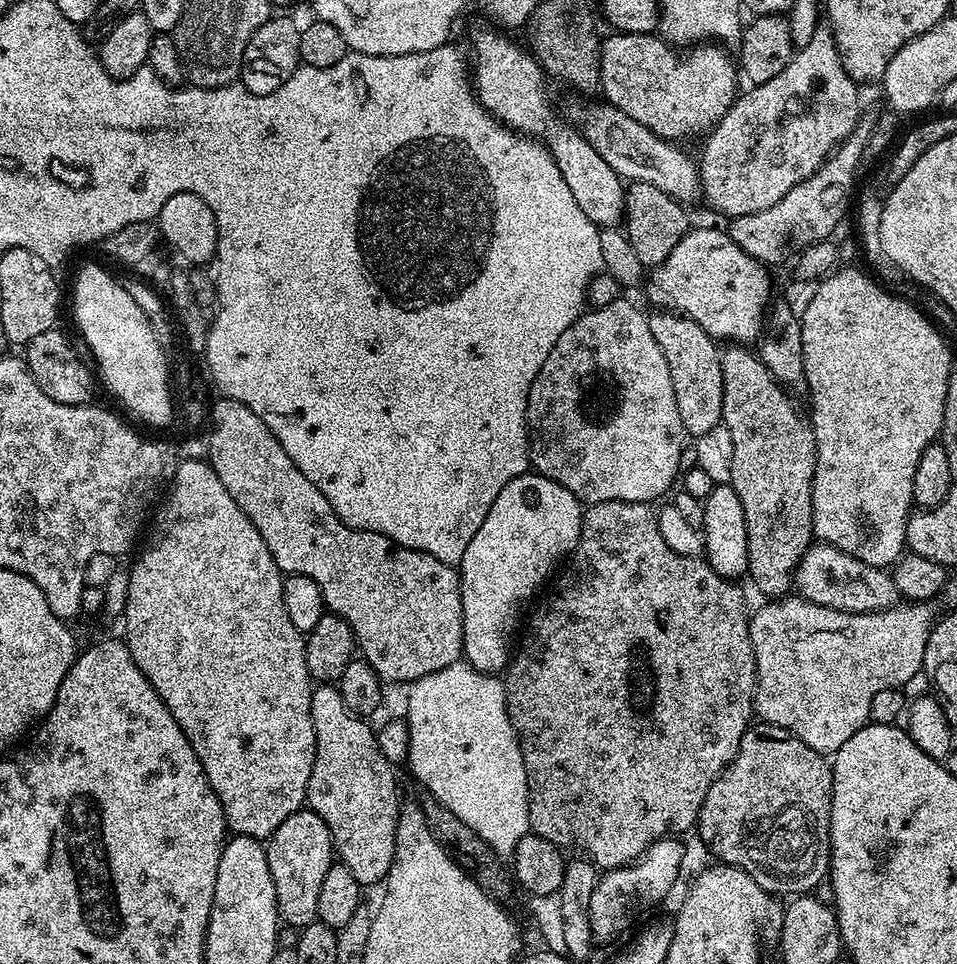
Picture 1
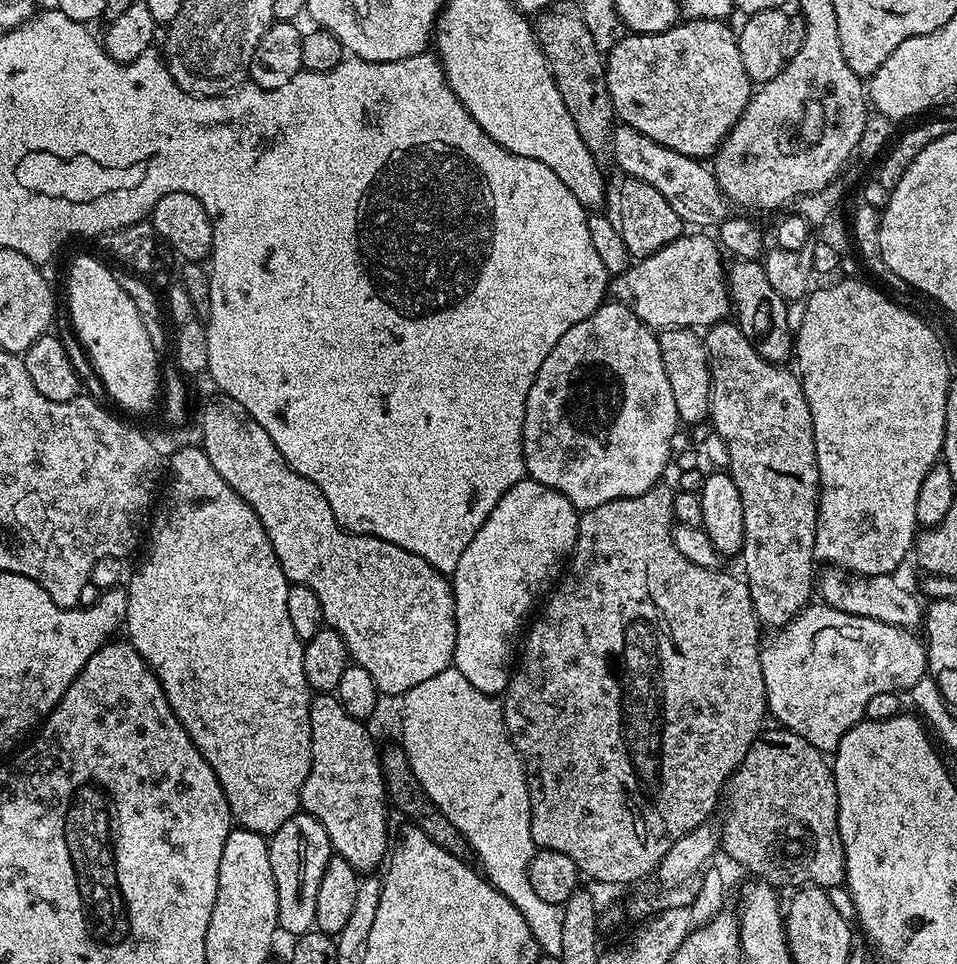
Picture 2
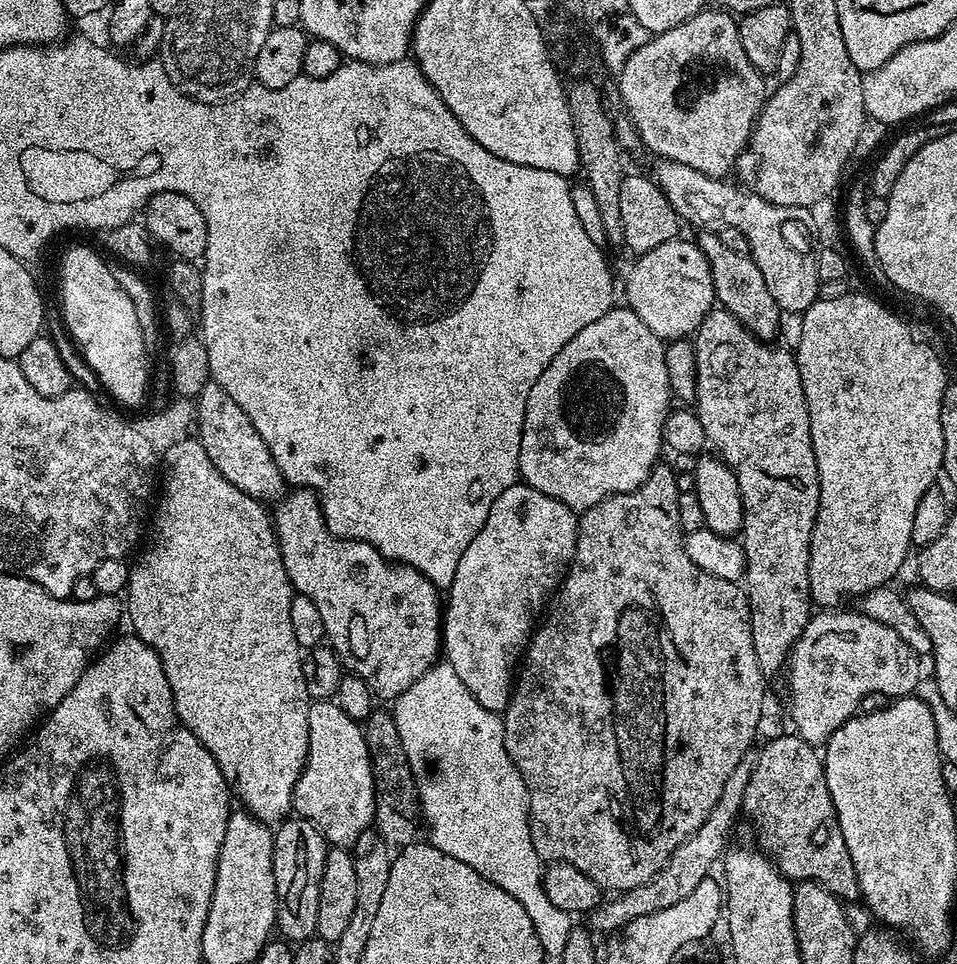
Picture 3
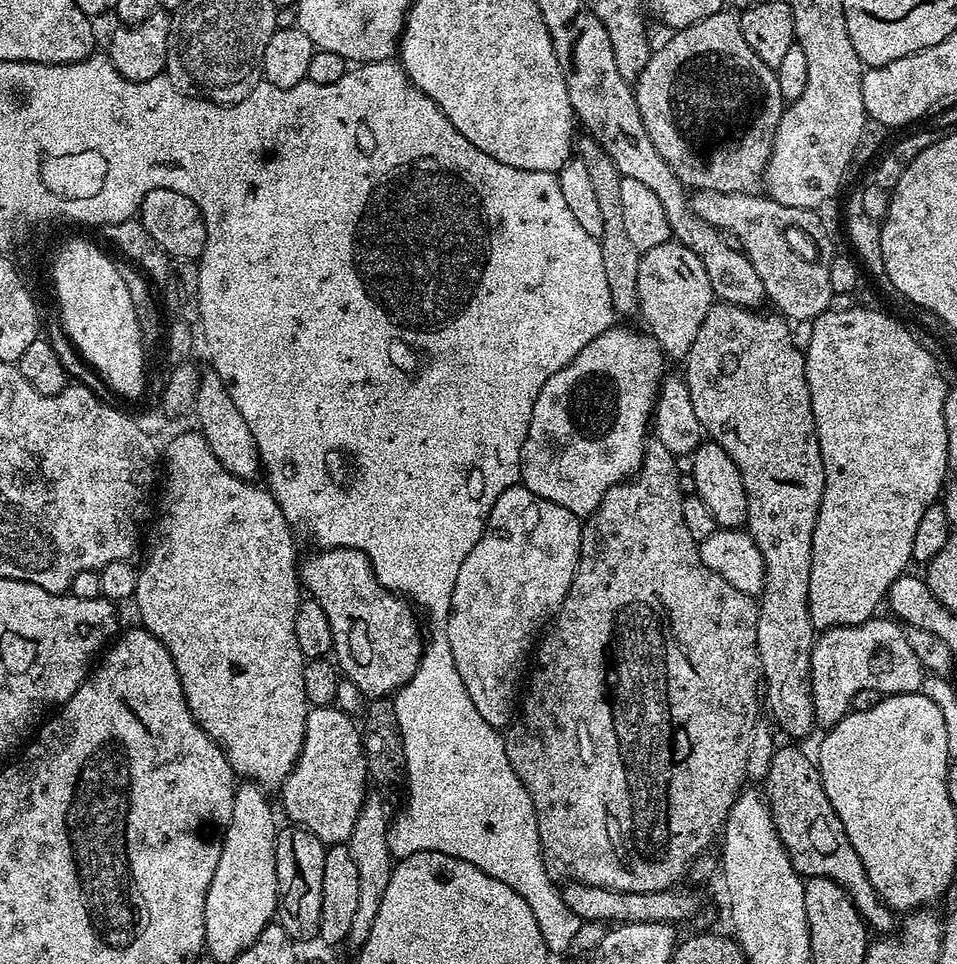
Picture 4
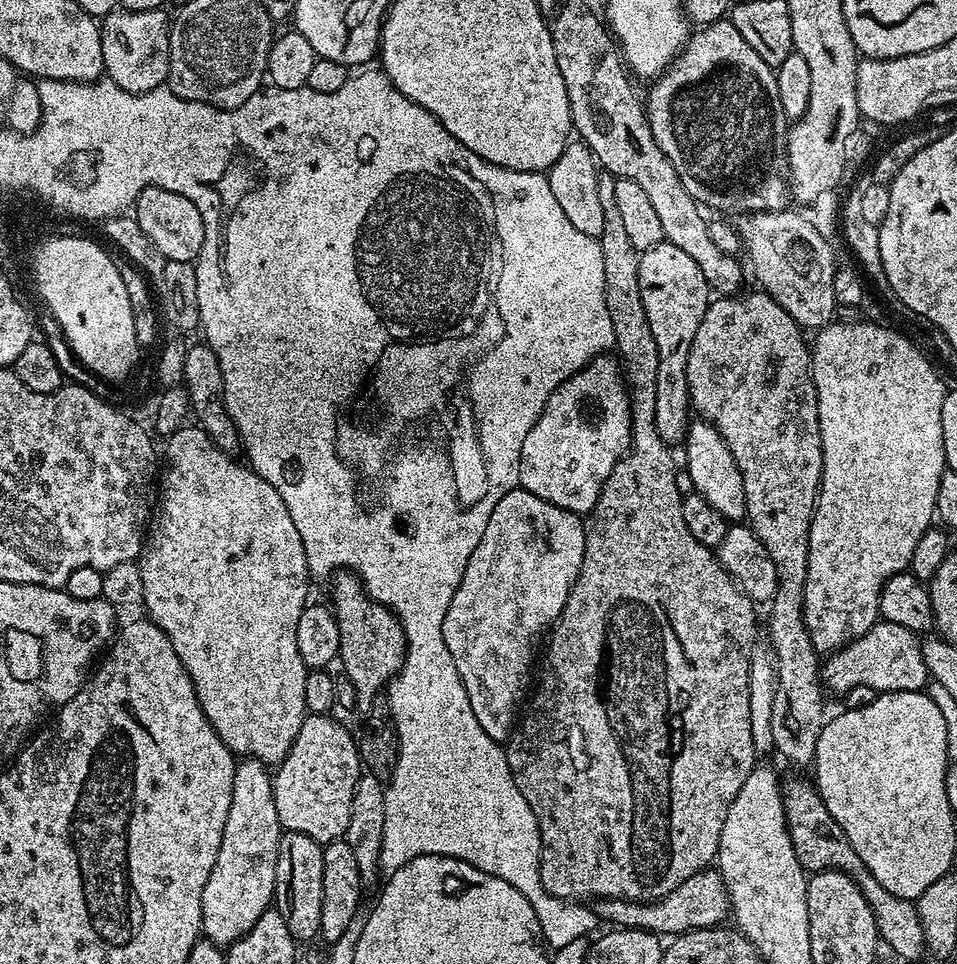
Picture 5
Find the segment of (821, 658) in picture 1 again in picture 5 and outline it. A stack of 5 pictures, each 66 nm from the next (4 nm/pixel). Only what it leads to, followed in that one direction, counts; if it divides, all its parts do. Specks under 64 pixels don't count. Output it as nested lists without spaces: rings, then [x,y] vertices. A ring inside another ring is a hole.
[[[878,622],[870,630],[866,630],[866,634],[859,636],[857,640],[852,640],[849,644],[845,644],[843,648],[831,653],[823,661],[822,664],[822,684],[829,693],[838,692],[838,694],[845,694],[854,686],[872,686],[876,693],[883,694],[885,692],[918,692],[921,691],[929,683],[930,677],[926,670],[926,662],[922,658],[922,650],[920,649],[920,640],[916,638],[908,638],[912,640],[904,640],[906,637],[906,630],[900,624],[894,624],[891,622]]]

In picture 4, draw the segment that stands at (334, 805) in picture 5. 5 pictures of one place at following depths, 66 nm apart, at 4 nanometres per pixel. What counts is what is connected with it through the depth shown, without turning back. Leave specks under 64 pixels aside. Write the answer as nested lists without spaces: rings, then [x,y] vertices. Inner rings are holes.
[[[335,706],[309,707],[300,756],[279,789],[284,812],[292,819],[289,821],[310,830],[325,846],[345,843],[350,830],[354,830],[369,784],[364,741],[357,721]]]

